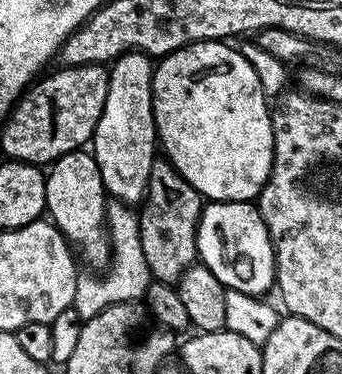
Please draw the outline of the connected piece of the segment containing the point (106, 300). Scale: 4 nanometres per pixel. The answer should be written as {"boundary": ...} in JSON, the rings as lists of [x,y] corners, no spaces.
{"boundary":[[[111,201],[105,207],[105,226],[111,245],[111,257],[106,264],[107,272],[98,279],[95,275],[76,278],[73,310],[86,321],[97,313],[118,303],[133,303],[142,300],[147,286],[153,281],[149,265],[145,265],[145,253],[141,253],[141,233],[138,214],[128,204]]]}

